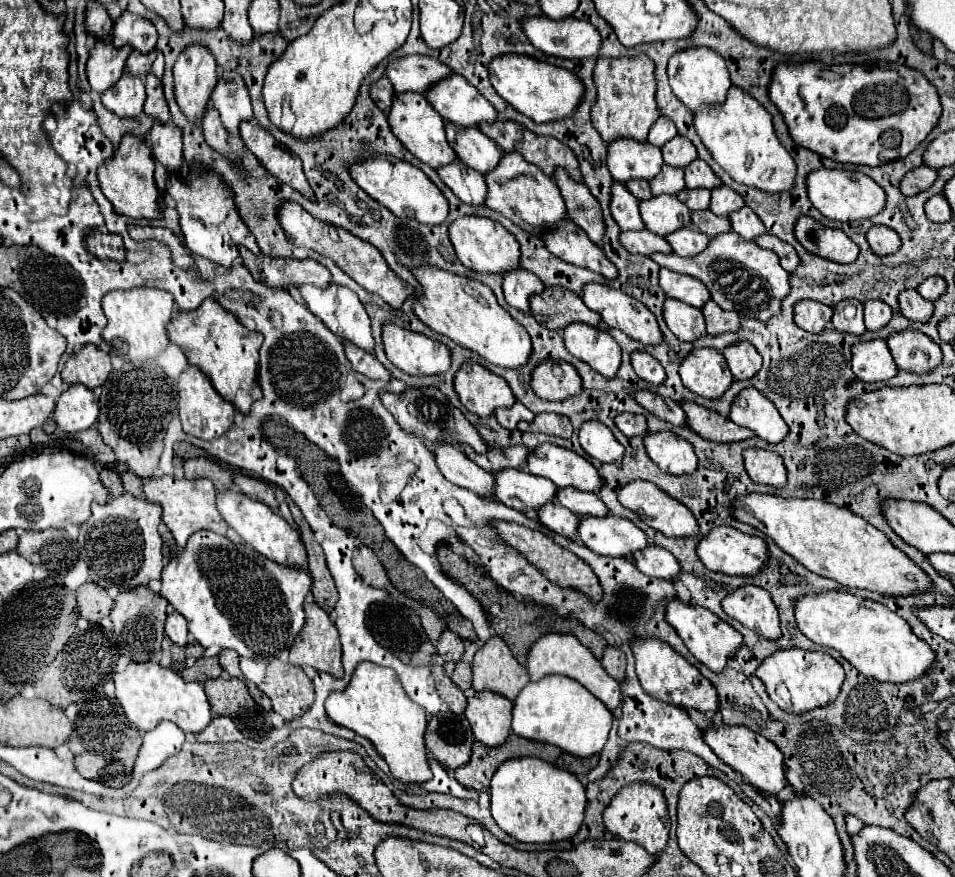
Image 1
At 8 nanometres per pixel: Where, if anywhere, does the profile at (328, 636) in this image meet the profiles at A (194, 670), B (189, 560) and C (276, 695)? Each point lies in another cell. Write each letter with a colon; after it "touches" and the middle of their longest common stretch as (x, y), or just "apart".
A: apart
B: touches (302, 628)
C: touches (295, 665)

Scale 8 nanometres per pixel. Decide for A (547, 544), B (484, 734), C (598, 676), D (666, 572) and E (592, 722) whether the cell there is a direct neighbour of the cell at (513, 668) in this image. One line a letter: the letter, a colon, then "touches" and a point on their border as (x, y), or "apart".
A: apart
B: touches (496, 693)
C: touches (527, 673)
D: apart
E: touches (520, 690)

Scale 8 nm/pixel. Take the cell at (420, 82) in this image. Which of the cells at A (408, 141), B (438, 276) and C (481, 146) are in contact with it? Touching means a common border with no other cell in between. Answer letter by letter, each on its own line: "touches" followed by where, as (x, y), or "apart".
A: touches (411, 91)
B: apart
C: apart

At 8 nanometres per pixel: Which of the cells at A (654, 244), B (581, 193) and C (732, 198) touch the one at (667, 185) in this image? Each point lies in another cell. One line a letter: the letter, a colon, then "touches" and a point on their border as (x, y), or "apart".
A: apart
B: apart
C: apart

